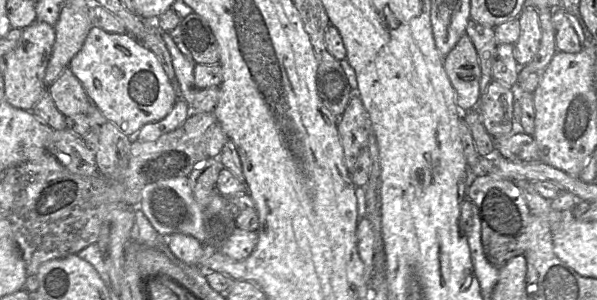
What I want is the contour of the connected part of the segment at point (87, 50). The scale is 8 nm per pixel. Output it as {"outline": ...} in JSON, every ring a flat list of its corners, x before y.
{"outline":[[92,26,81,49,70,61,69,68,103,116,129,137,135,137,145,124,163,119,178,99,157,56,128,33,109,33]]}

